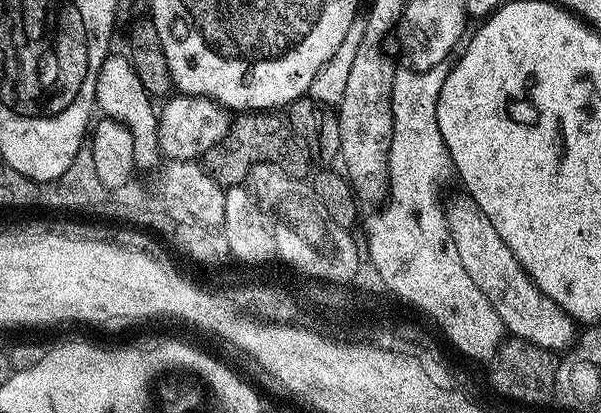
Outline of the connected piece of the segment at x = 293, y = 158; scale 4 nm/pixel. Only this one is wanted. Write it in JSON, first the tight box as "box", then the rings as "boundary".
{"box":[204,109,312,185],"boundary":[[[271,109],[239,114],[231,122],[226,136],[213,149],[206,152],[204,163],[219,183],[238,185],[249,176],[252,165],[257,163],[275,163],[292,177],[306,179],[311,174],[312,156],[308,145],[292,129],[289,118]]]}

